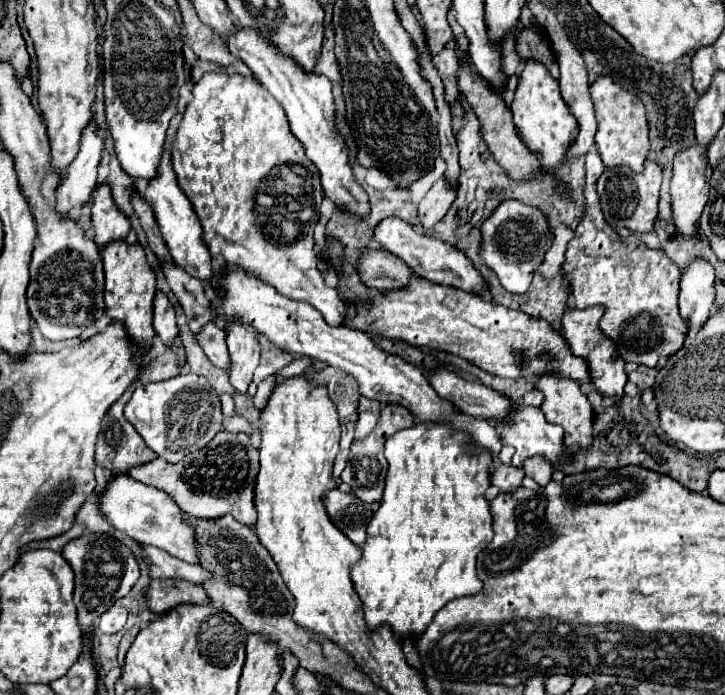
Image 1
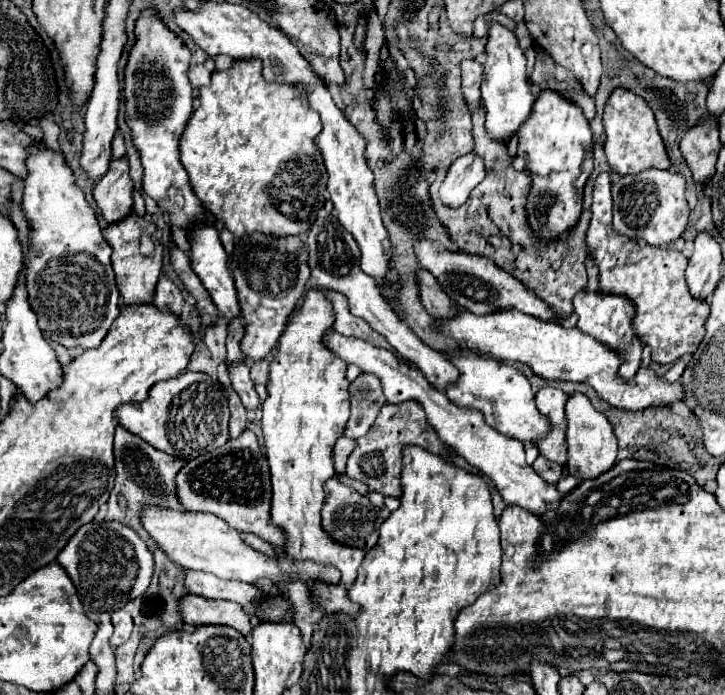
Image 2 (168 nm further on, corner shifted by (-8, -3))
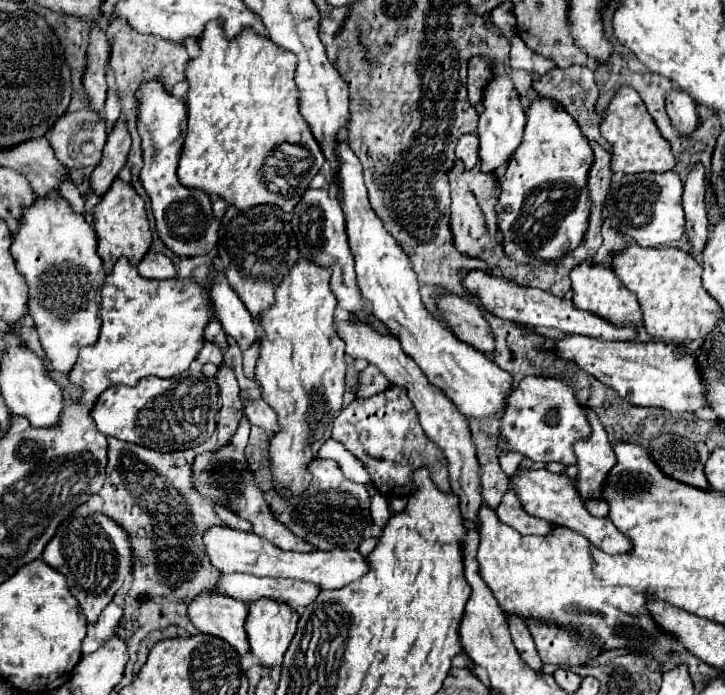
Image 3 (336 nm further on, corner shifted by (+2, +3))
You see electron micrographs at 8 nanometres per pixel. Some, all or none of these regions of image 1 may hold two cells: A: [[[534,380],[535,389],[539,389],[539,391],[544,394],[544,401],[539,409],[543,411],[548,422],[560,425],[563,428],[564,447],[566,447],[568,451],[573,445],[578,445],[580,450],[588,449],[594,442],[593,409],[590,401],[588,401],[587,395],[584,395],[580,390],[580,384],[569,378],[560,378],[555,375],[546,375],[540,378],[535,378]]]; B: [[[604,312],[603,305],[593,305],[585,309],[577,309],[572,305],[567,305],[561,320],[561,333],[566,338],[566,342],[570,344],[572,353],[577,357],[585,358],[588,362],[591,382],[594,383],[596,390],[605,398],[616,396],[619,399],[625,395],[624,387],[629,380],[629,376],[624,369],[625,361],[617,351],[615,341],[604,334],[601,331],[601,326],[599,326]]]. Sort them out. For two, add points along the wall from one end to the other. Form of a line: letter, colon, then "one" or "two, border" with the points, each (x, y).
A: one
B: one

